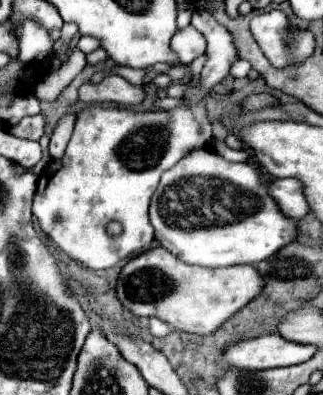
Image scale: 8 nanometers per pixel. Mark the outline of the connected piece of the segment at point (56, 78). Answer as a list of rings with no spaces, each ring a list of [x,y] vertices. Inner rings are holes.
[[[74,48],[70,60],[64,66],[60,66],[56,72],[46,74],[46,78],[34,86],[34,96],[42,102],[54,102],[60,96],[60,92],[74,80],[74,76],[82,72],[84,66],[86,66],[86,54]]]

